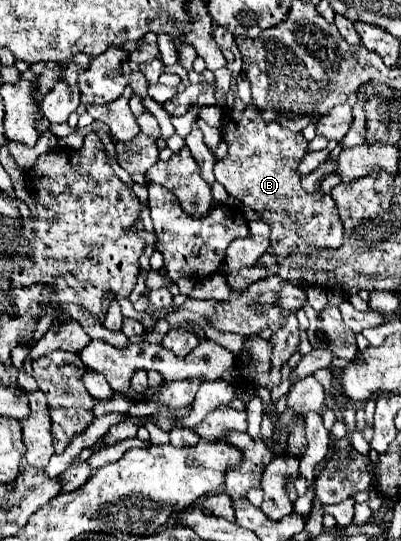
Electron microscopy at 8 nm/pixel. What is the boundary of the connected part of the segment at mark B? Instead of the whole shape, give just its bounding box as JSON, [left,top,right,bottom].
[215,99,343,257]

